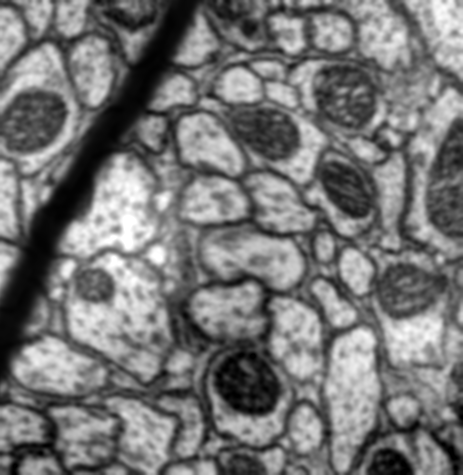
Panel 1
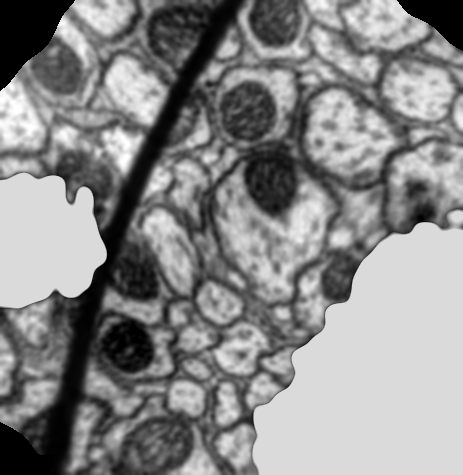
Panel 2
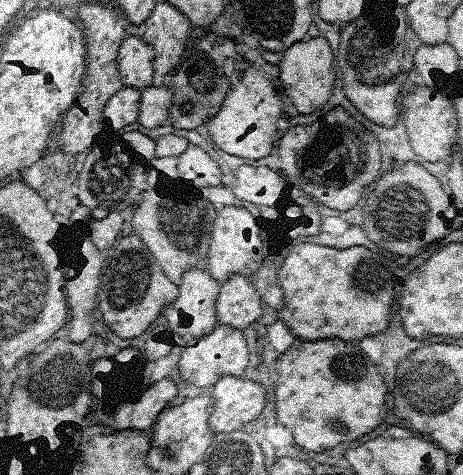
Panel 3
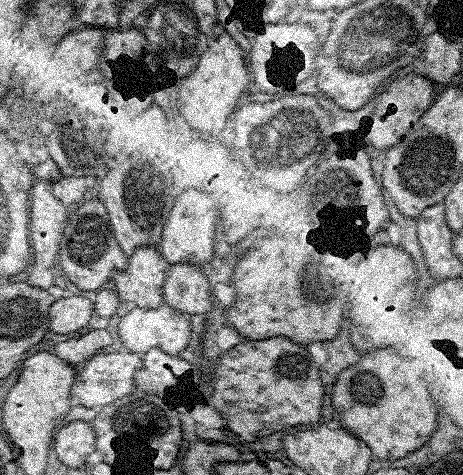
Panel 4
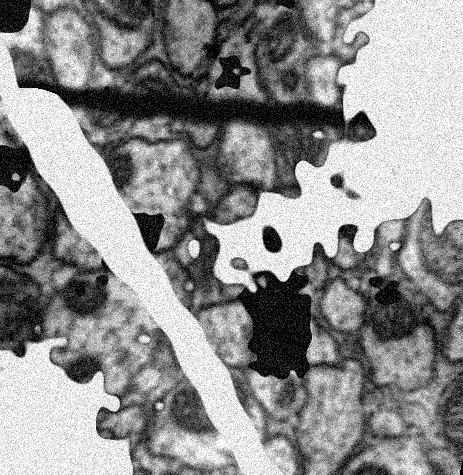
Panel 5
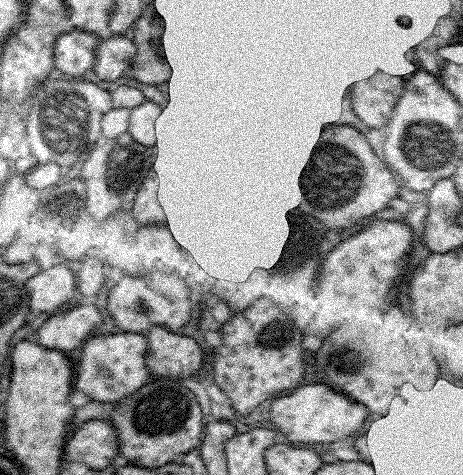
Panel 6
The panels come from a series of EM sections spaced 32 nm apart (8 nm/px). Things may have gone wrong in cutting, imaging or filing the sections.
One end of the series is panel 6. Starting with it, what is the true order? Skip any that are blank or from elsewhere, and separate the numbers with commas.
6, 2, 1, 4, 3, 5

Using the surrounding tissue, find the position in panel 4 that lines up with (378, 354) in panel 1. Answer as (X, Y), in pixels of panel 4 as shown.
(20, 371)

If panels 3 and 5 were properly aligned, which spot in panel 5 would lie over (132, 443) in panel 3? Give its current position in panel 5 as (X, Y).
(320, 379)

